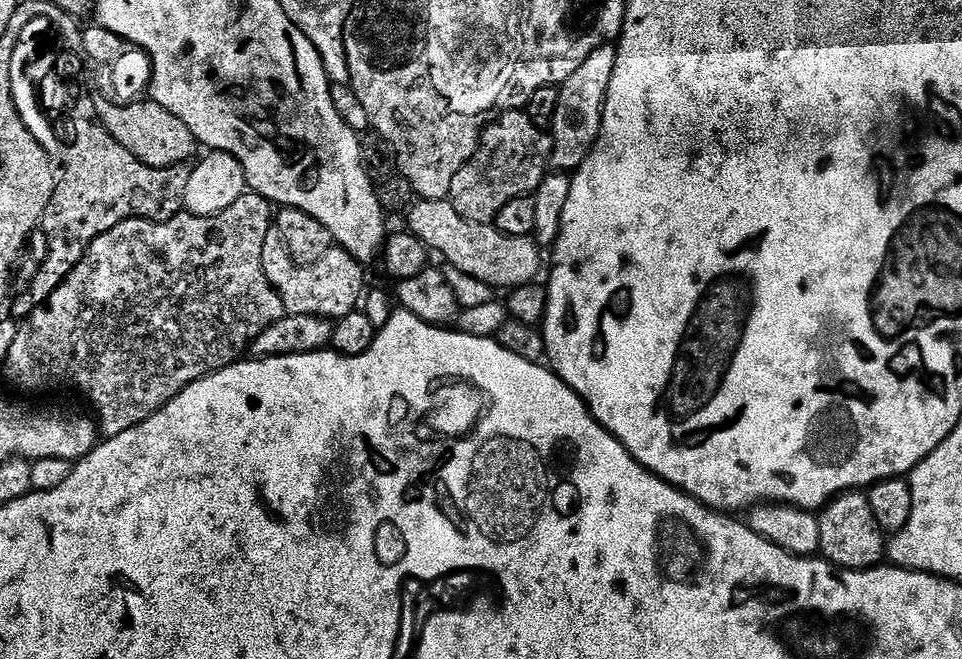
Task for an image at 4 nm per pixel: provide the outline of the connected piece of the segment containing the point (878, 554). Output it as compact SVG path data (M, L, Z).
M853 490L837 496L819 513L819 518L819 555L829 564L838 568L866 569L877 567L885 559L886 533L874 518L874 510L863 491Z

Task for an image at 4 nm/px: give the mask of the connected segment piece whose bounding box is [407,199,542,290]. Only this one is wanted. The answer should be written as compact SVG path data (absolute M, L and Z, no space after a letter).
M447 199L416 202L408 224L412 235L428 245L433 253L441 252L451 267L462 270L462 274L470 274L470 278L478 278L478 282L486 282L494 290L511 290L533 283L540 272L542 248L532 236L507 236L491 223L463 220Z

